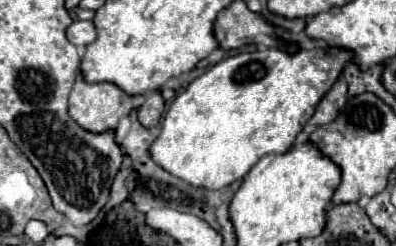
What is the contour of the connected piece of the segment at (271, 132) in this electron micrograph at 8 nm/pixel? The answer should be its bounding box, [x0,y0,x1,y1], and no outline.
[150,48,340,188]

